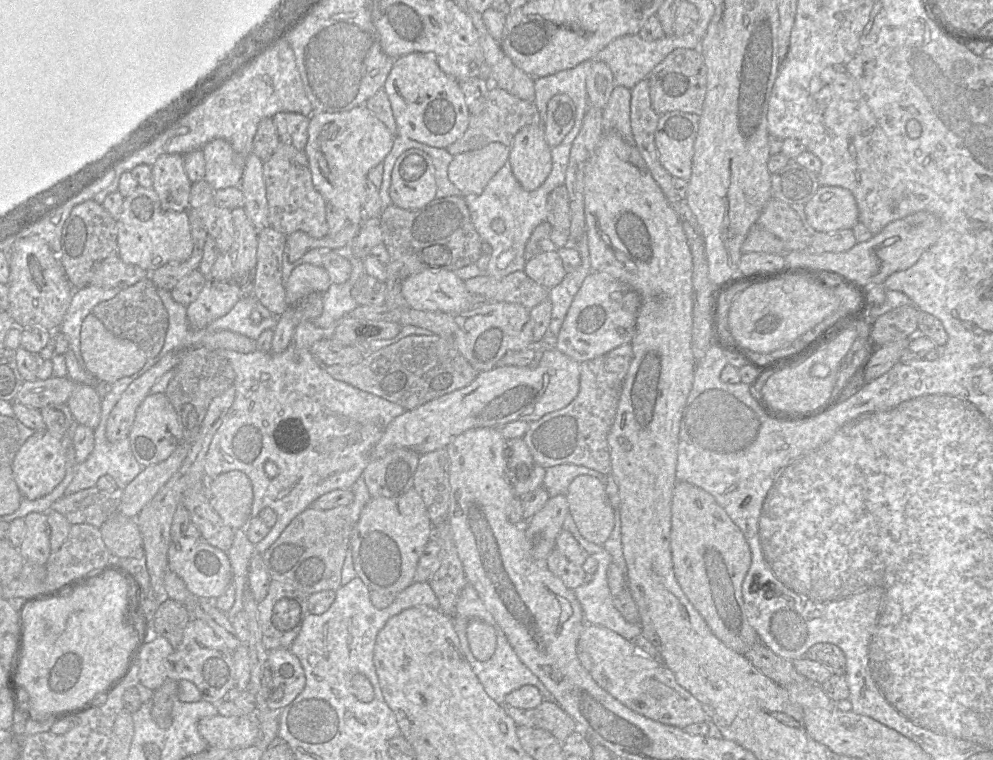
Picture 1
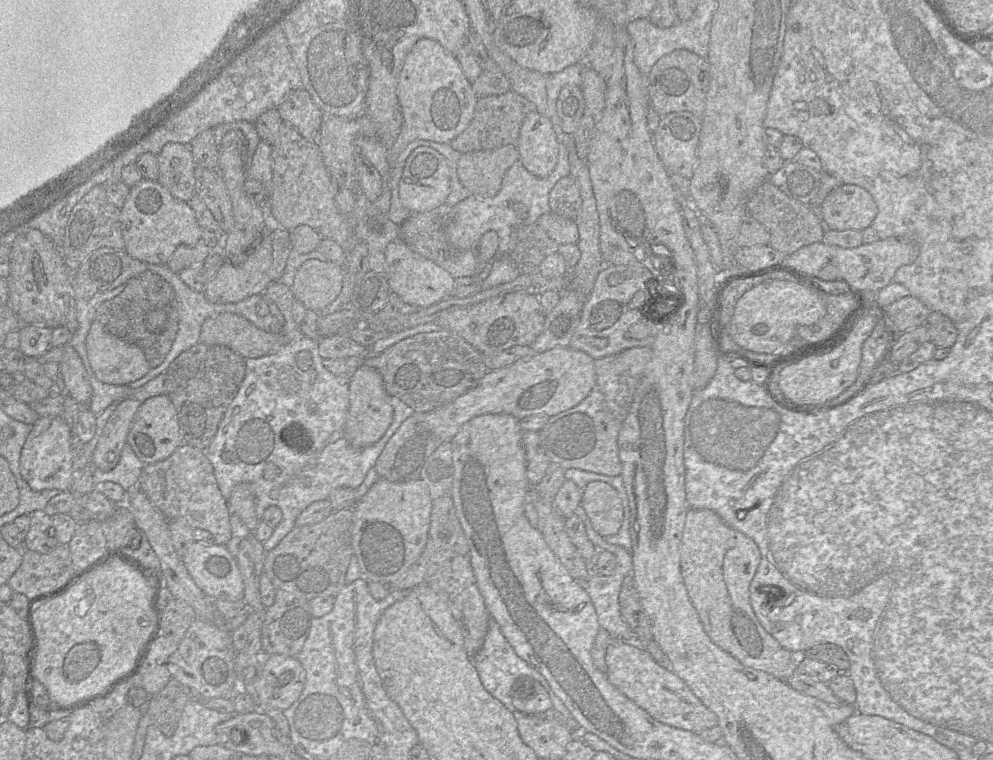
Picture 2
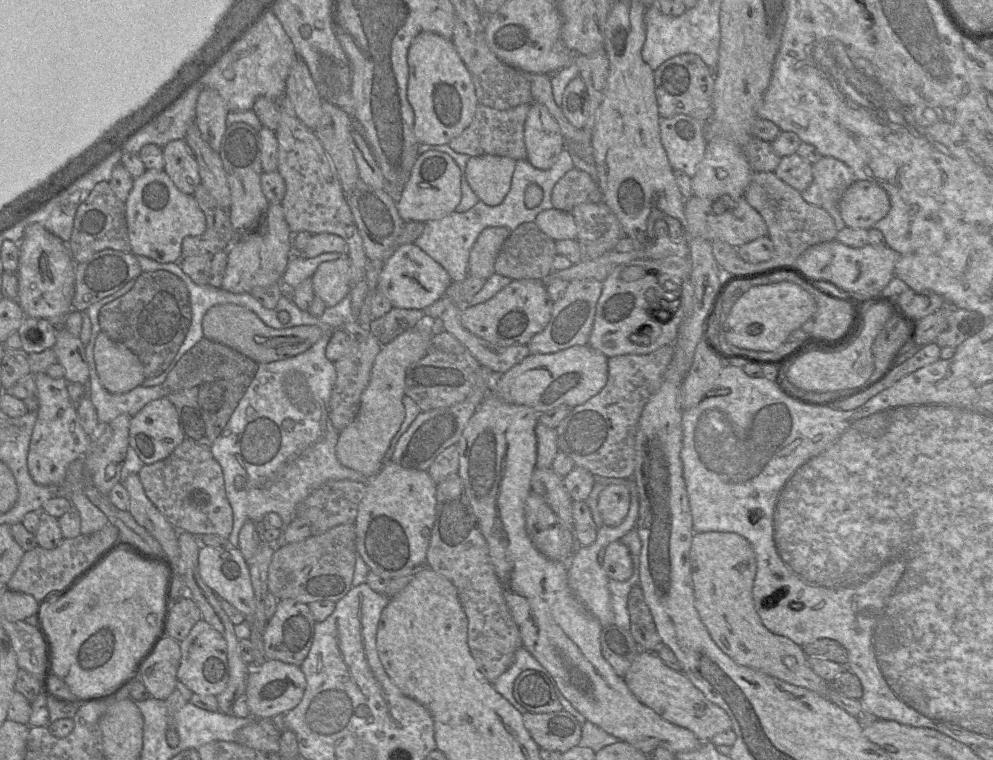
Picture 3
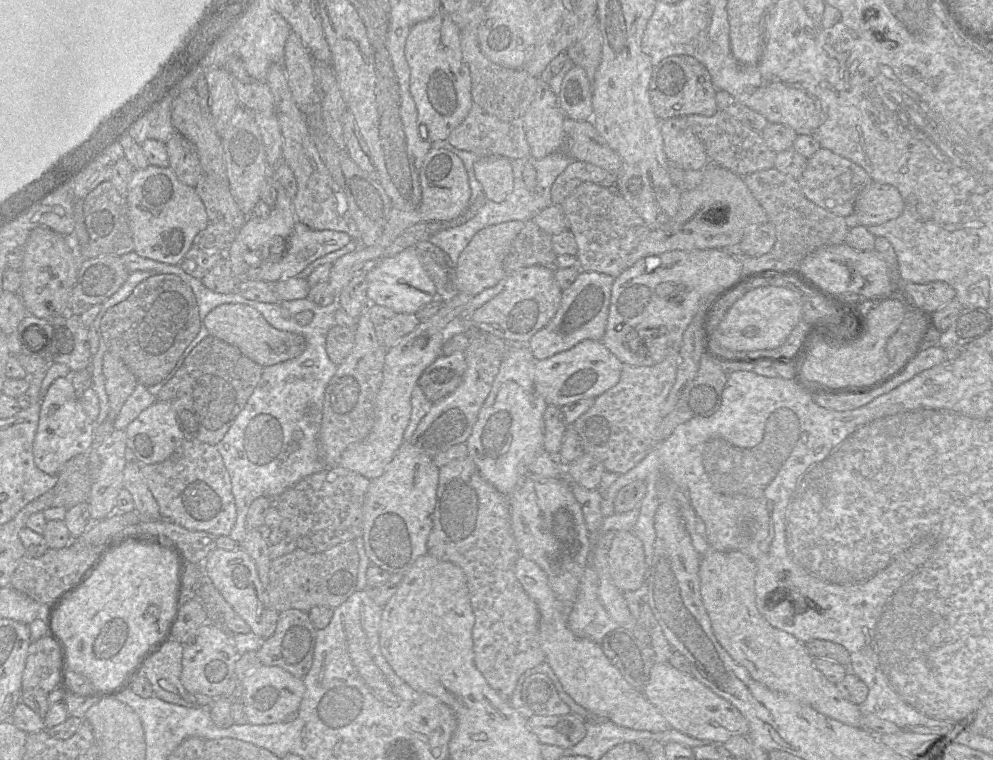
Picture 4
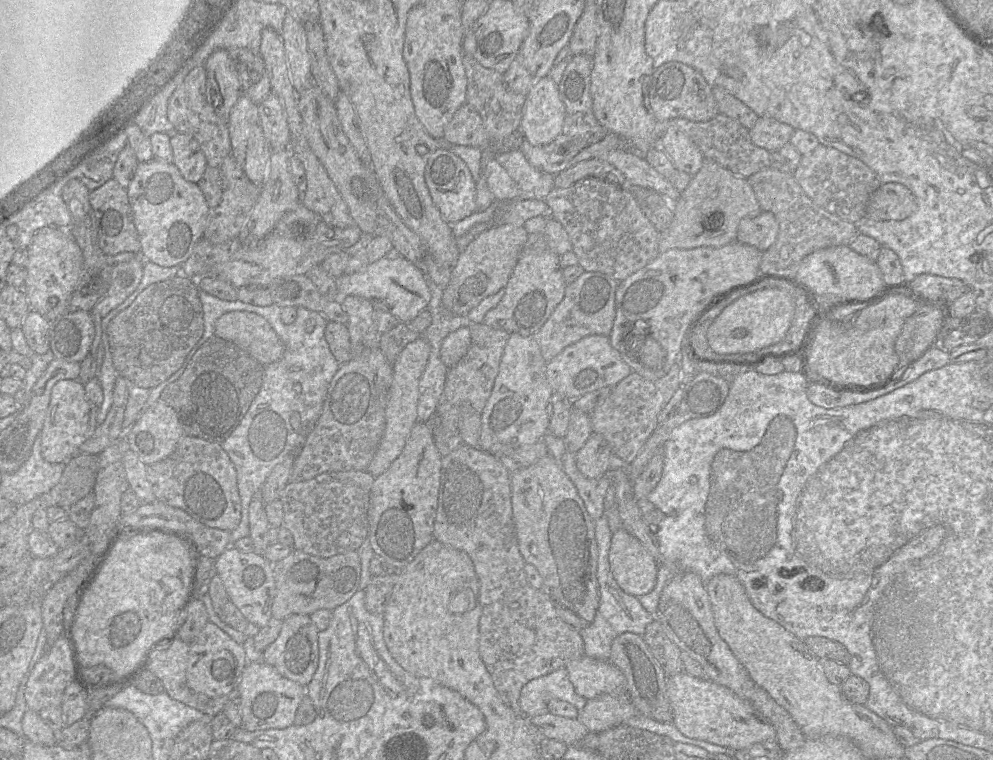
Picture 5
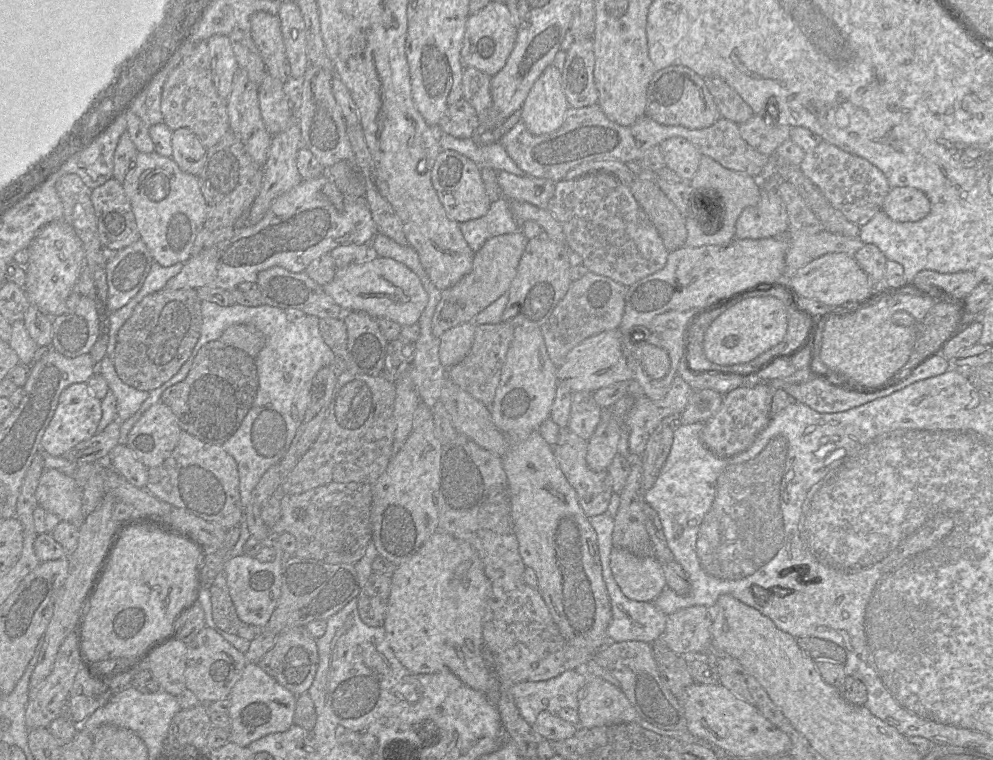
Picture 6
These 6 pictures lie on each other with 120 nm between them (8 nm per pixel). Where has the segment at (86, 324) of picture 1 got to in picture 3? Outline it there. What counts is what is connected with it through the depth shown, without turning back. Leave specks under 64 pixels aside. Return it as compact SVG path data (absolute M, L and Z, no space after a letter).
M103 332L96 338L94 346L96 369L102 385L111 393L125 393L141 385L146 377L139 358L125 345L111 340Z

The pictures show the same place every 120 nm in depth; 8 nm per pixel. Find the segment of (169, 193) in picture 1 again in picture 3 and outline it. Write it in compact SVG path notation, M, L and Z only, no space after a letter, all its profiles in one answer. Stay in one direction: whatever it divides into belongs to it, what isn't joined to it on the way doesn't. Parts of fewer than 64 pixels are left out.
M184 139L173 140L163 149L164 172L183 193L193 195L201 183L199 166Z

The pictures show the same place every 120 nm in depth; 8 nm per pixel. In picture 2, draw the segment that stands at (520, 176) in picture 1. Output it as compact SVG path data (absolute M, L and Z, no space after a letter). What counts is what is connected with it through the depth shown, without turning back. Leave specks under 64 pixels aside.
M537 111L530 113L522 124L516 146L527 171L538 178L549 176L556 168L559 146L551 120Z

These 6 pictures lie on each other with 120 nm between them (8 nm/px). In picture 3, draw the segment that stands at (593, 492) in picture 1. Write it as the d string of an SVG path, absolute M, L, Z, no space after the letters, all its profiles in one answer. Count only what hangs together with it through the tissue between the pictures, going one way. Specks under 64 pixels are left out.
M608 484L599 494L598 509L604 525L620 525L628 514L631 495L624 485Z

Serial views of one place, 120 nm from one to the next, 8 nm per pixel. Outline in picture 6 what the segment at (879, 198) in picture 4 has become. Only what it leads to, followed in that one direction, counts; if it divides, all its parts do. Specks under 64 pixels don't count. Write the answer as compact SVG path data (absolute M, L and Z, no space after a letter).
M893 187L884 199L881 210L897 222L917 222L931 209L927 195L913 187Z

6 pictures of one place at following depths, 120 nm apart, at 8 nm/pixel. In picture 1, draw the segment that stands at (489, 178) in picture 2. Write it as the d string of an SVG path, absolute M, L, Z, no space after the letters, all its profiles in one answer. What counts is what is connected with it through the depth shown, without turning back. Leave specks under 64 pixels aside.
M499 142L453 156L448 178L463 197L479 195L499 169L508 161L510 147Z

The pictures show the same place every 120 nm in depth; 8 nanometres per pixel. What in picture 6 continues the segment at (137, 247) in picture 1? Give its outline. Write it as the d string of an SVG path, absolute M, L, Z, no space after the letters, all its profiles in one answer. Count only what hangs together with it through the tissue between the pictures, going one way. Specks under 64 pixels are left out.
M155 151L139 152L125 177L123 188L131 203L141 239L154 262L163 267L185 263L191 257L194 241L204 228L206 219L206 202L198 176L183 172L172 157L161 156Z

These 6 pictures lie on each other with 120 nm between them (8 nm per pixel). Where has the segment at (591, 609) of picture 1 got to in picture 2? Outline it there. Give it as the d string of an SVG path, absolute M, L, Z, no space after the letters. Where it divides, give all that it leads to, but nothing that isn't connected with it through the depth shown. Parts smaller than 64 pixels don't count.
M579 506L576 513L585 525L585 530L589 540L594 544L596 553L601 553L603 550L611 552L616 557L616 567L609 575L595 575L587 578L583 584L590 600L595 608L600 629L606 630L614 640L622 640L625 643L634 643L635 635L630 629L627 622L623 619L619 606L619 593L624 577L632 571L632 556L630 551L625 550L621 546L609 544L595 533L594 528L585 514L584 510Z

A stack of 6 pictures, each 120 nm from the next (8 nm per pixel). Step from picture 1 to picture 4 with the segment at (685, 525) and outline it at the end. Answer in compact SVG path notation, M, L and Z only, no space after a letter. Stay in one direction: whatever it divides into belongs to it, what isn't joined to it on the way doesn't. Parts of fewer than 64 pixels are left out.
M714 551L701 557L701 597L720 645L736 663L748 670L753 679L769 689L790 696L831 719L862 727L859 706L844 699L836 685L814 666L806 643L771 626L758 611L755 574L754 561L741 551Z

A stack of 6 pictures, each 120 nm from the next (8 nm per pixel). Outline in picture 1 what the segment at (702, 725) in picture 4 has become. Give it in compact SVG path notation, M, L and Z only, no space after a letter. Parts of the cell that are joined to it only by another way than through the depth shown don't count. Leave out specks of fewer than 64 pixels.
M585 624L579 640L578 651L588 653L592 660L590 674L595 682L632 711L678 728L707 721L701 704L681 687L674 674L664 665L643 655L632 641L599 625Z

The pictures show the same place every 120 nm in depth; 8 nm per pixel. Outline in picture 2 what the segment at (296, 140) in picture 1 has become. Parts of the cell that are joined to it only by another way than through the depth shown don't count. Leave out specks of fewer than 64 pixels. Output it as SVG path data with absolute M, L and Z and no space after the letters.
M304 88L291 92L277 109L283 122L293 126L307 141L317 143L325 116Z

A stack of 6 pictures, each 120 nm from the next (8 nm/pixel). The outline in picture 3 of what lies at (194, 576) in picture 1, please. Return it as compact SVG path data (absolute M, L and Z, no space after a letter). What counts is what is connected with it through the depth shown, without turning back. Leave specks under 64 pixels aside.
M201 545L198 554L198 570L203 582L217 595L217 597L222 597L242 612L245 615L245 619L249 621L251 627L251 618L256 610L256 602L249 566L239 548L222 548Z

